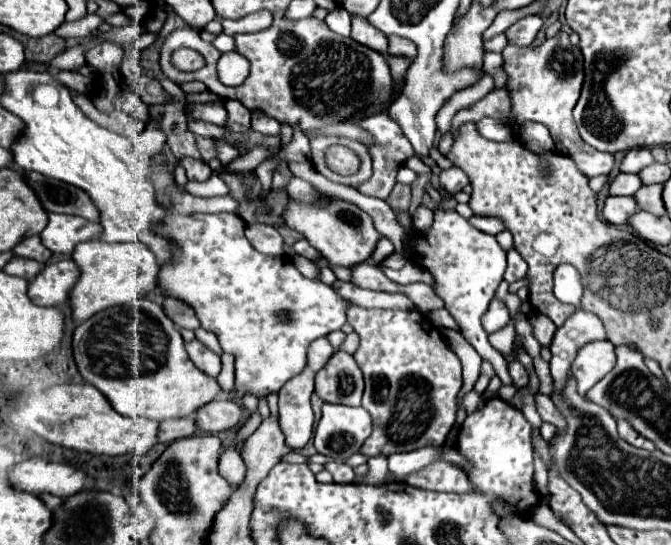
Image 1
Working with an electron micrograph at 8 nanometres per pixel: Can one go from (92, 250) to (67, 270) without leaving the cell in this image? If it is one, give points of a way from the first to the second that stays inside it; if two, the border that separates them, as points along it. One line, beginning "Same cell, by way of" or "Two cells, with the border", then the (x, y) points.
Two cells, with the border (68, 302), (70, 299), (71, 291), (73, 290), (73, 287), (77, 284), (77, 281), (81, 276), (81, 270), (79, 269), (79, 266), (70, 257)

